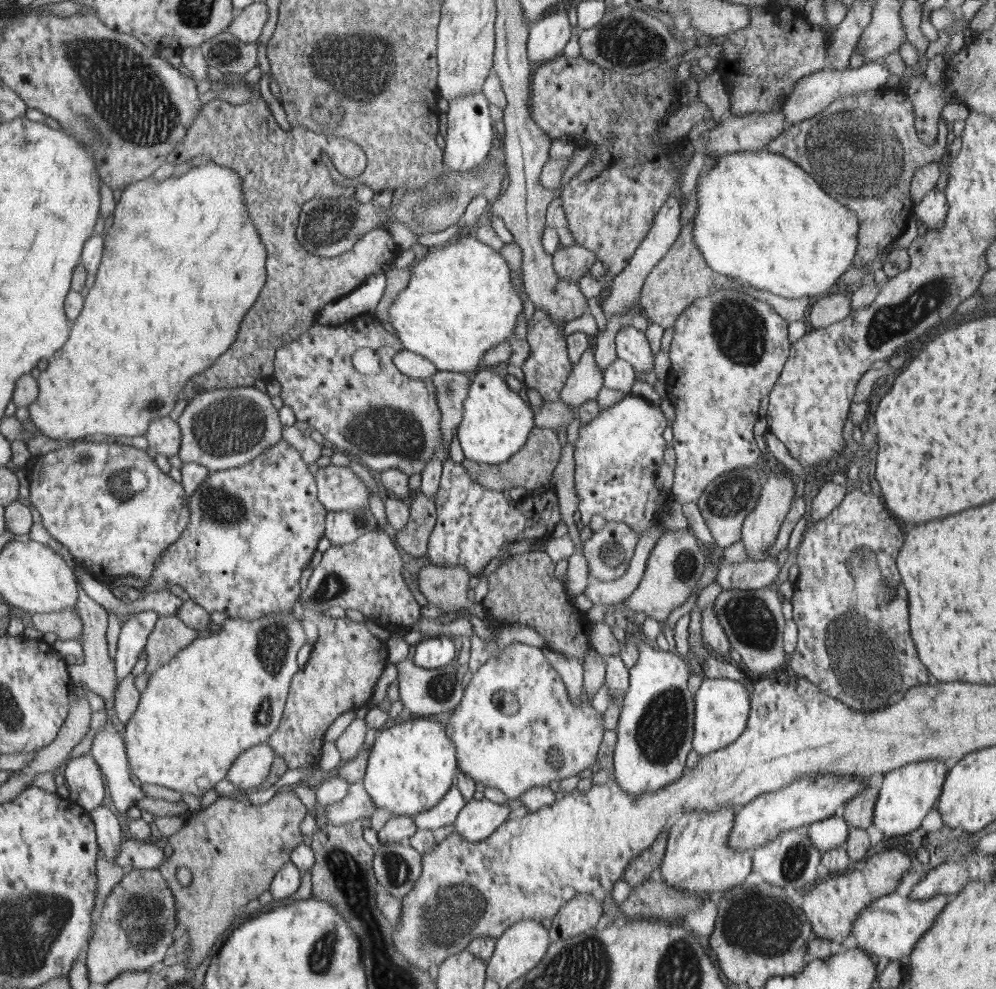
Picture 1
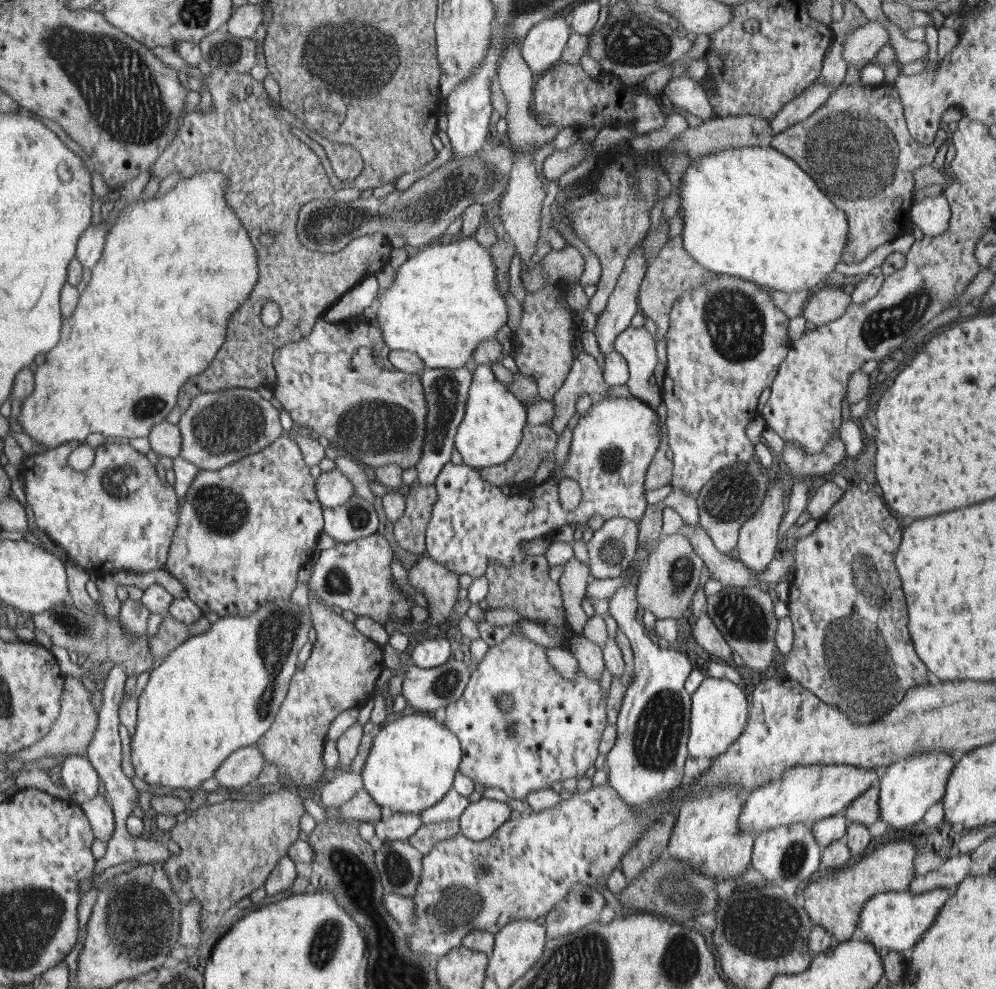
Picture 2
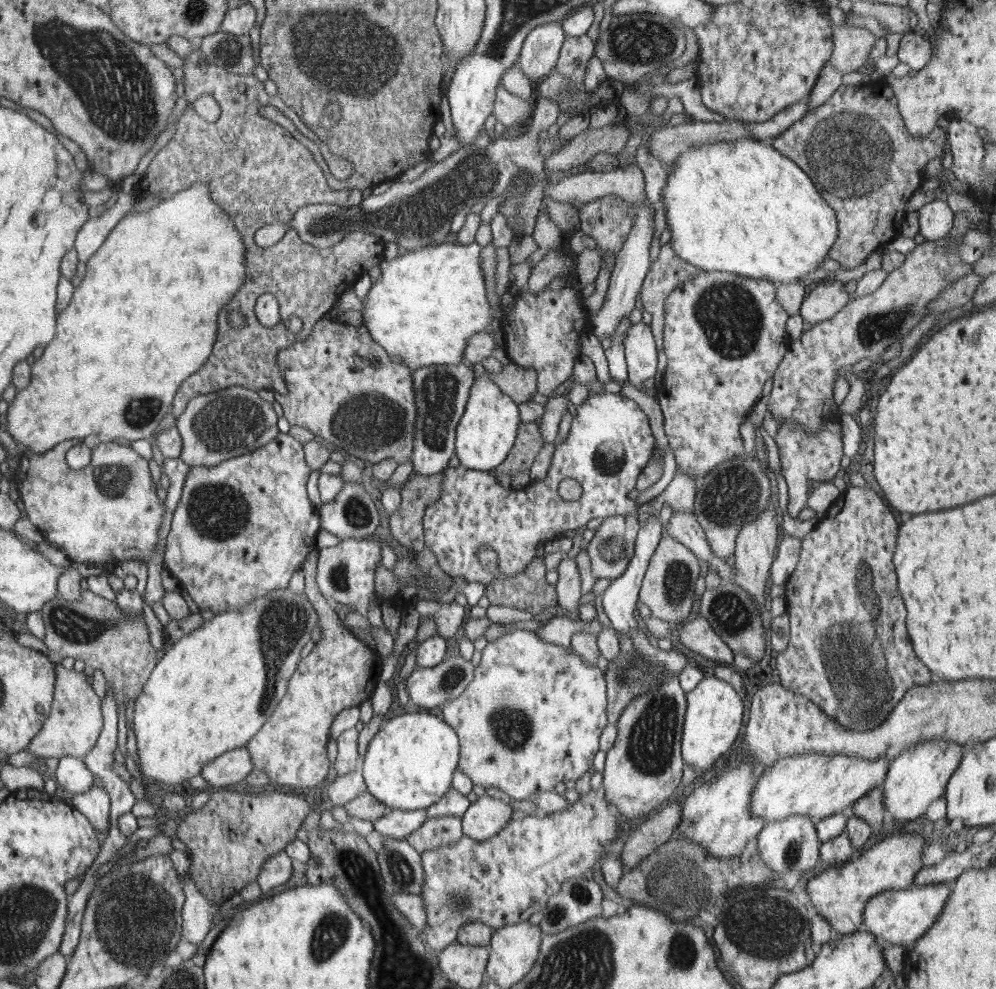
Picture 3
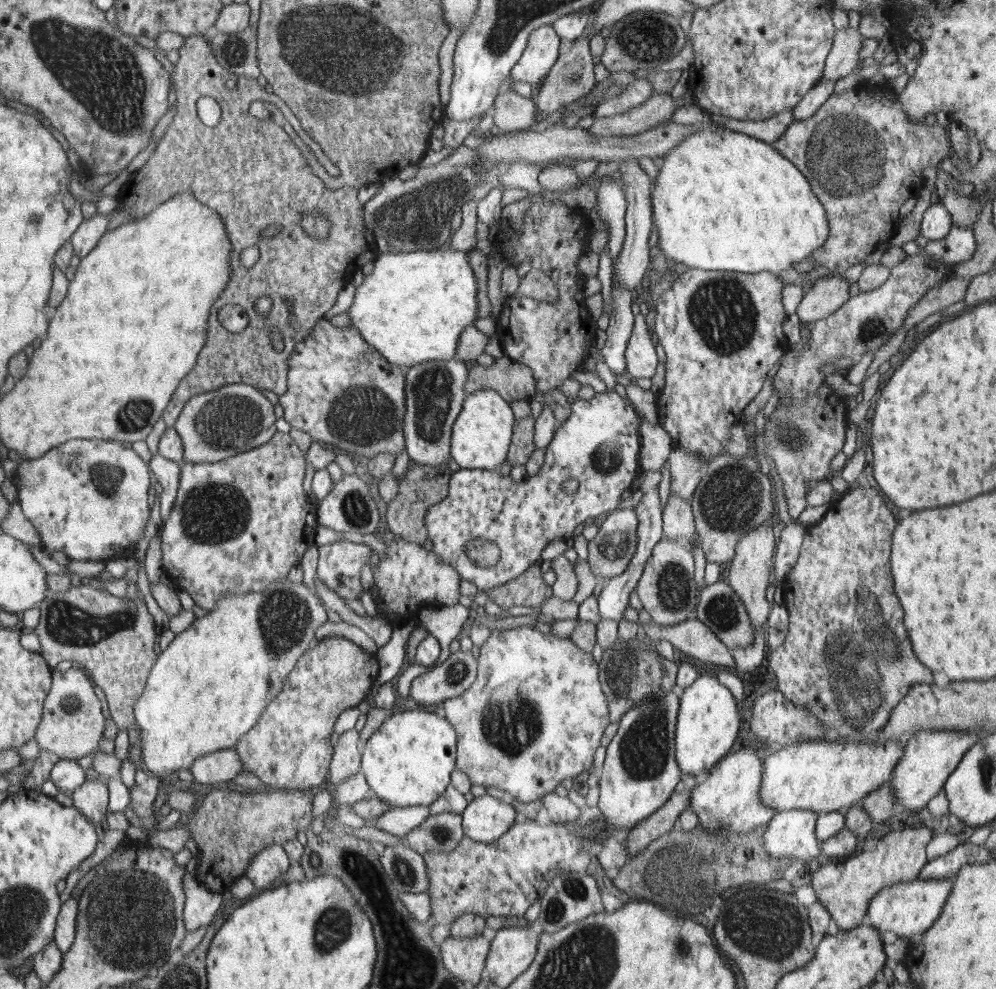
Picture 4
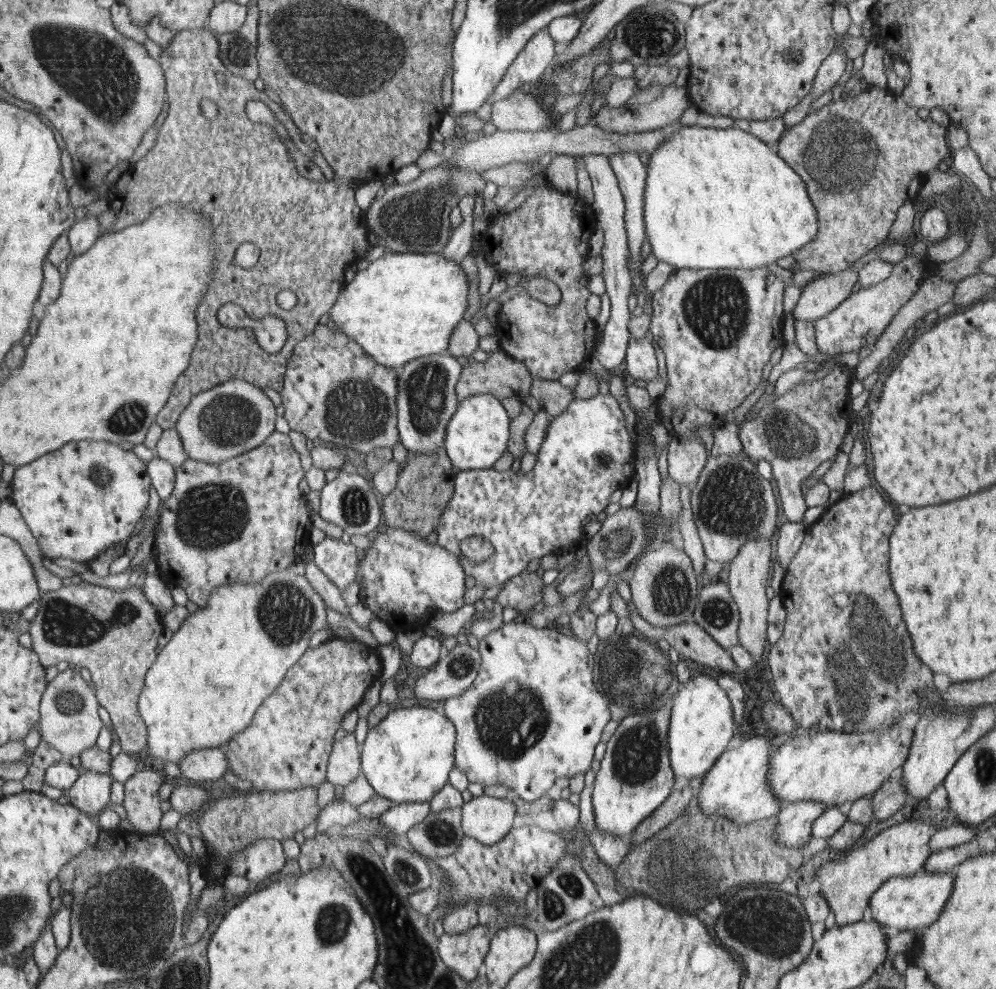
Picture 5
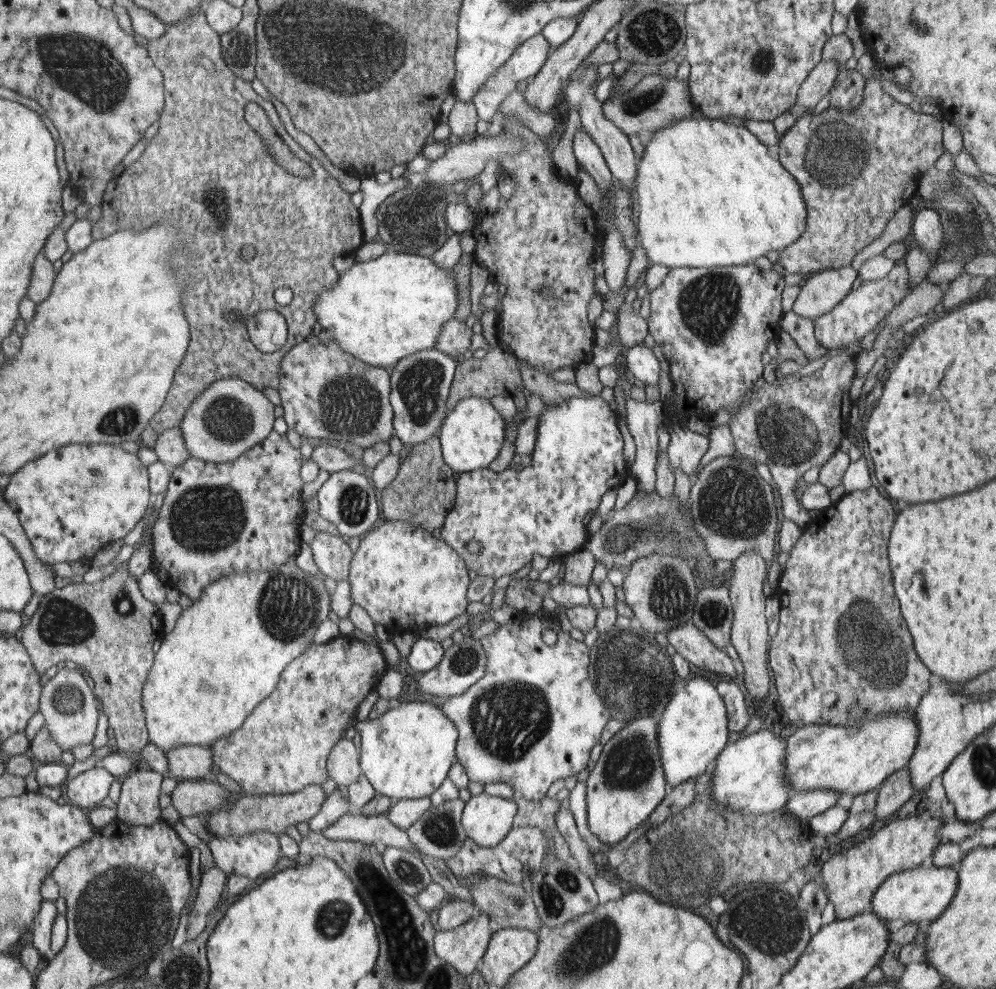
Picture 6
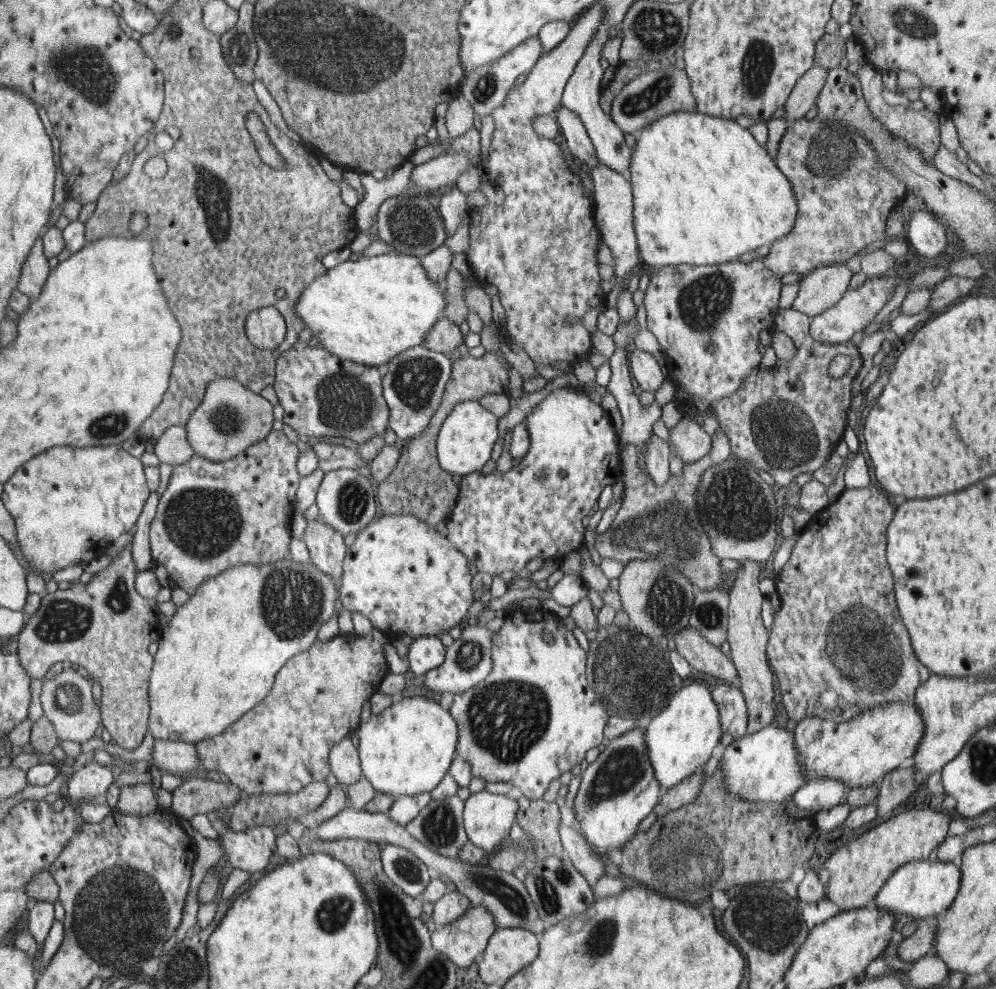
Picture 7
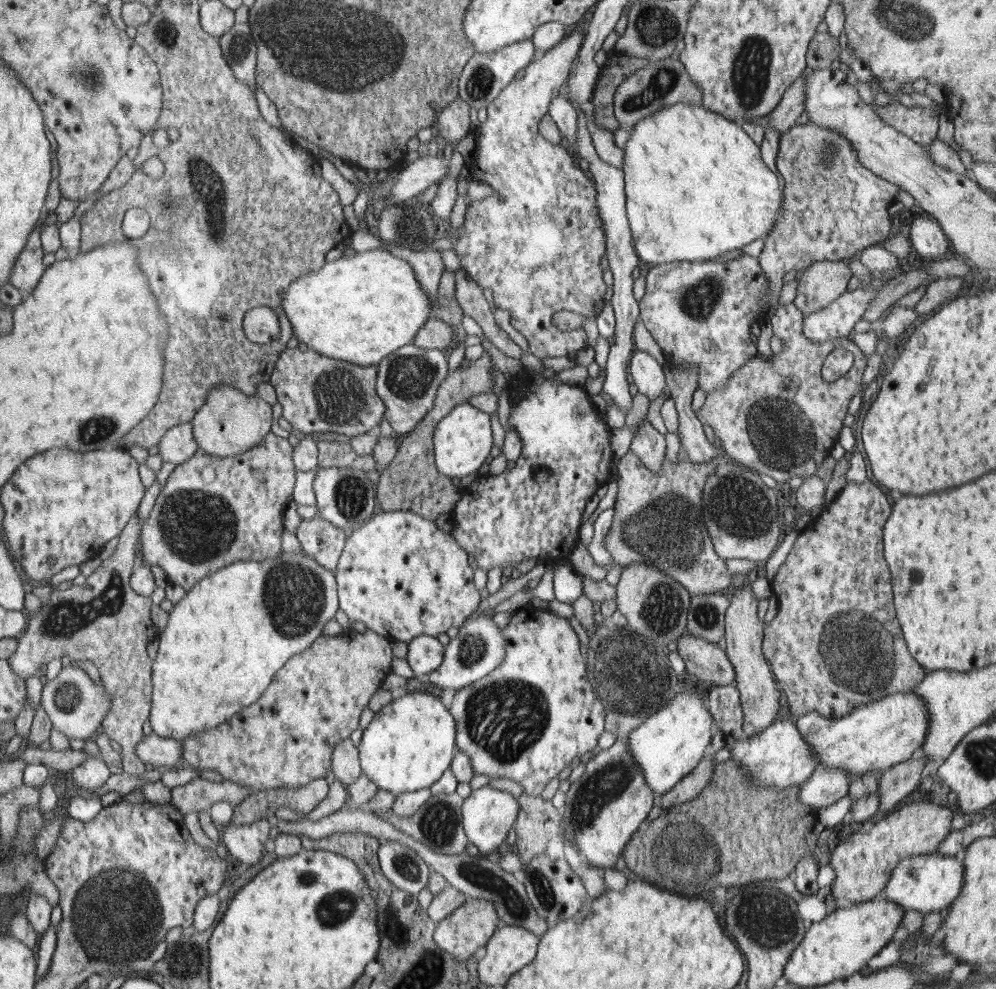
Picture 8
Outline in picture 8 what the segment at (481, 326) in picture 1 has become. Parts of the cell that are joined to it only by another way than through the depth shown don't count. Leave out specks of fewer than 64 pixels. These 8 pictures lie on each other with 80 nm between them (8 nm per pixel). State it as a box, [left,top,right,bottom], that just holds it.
[278,249,433,366]

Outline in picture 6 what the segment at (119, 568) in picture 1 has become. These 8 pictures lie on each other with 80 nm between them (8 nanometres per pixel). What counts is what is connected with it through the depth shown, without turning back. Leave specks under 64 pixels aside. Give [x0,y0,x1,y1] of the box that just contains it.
[3,443,150,565]

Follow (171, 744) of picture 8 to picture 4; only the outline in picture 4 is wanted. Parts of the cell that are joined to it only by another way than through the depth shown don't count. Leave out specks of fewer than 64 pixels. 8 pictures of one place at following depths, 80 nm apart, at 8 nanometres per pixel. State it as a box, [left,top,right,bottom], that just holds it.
[189,748,243,784]

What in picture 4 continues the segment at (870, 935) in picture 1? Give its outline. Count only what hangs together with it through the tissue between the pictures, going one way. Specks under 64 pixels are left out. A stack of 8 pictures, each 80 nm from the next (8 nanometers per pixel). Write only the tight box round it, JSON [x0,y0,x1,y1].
[866,877,952,941]

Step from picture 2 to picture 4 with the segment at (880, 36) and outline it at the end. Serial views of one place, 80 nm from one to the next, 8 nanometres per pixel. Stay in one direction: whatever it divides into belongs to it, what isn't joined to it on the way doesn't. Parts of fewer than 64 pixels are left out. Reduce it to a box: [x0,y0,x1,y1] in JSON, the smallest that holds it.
[822,27,864,82]

